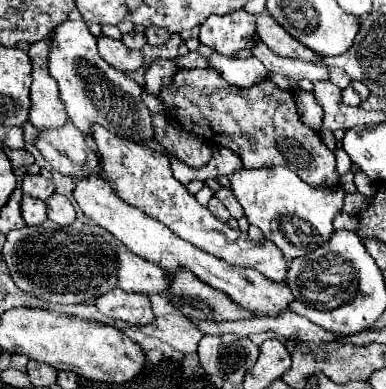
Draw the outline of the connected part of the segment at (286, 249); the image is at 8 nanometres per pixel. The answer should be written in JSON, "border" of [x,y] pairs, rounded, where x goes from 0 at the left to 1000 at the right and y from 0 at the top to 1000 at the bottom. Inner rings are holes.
{"border":[[[705,427],[705,432],[668,432],[668,437],[622,432],[606,447],[596,447],[591,463],[596,463],[596,483],[601,483],[611,514],[632,535],[642,571],[668,581],[684,596],[684,612],[710,622],[736,648],[736,663],[746,674],[756,663],[803,653],[808,643],[819,643],[819,632],[834,632],[839,622],[850,622],[850,612],[860,612],[860,602],[865,602],[860,571],[876,550],[886,550],[886,530],[891,530],[891,488],[881,478],[870,478],[870,483],[798,478],[793,468],[782,468],[772,458],[767,442],[756,442],[741,427]]]}

